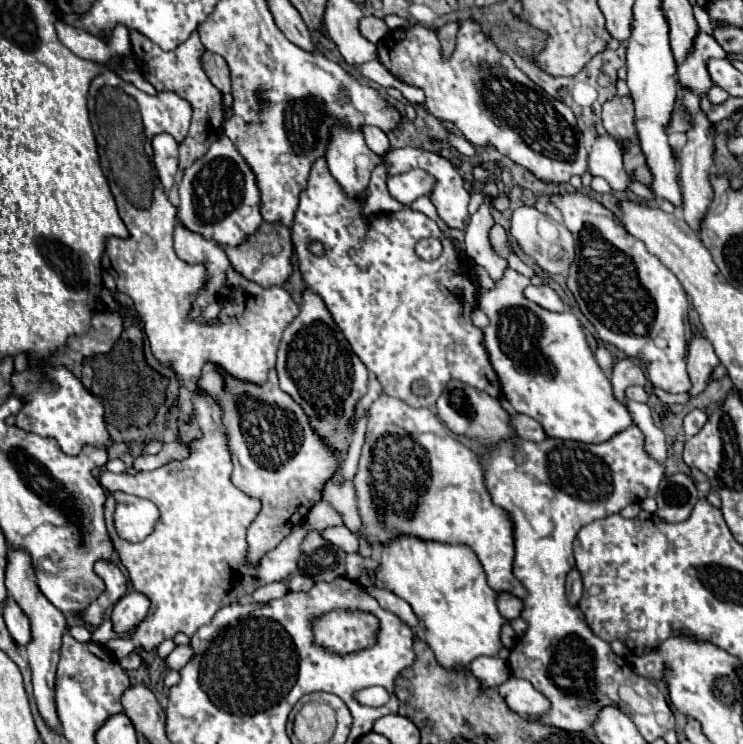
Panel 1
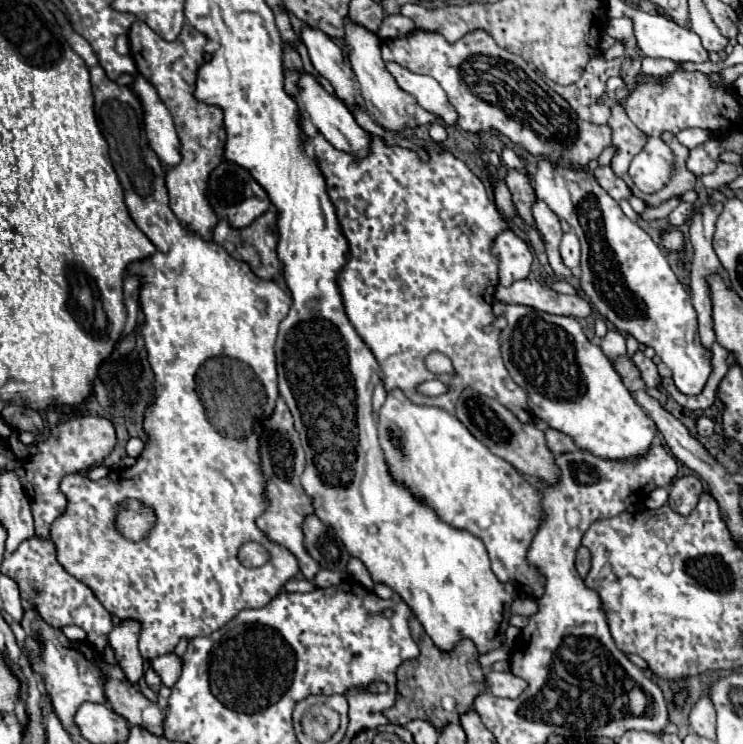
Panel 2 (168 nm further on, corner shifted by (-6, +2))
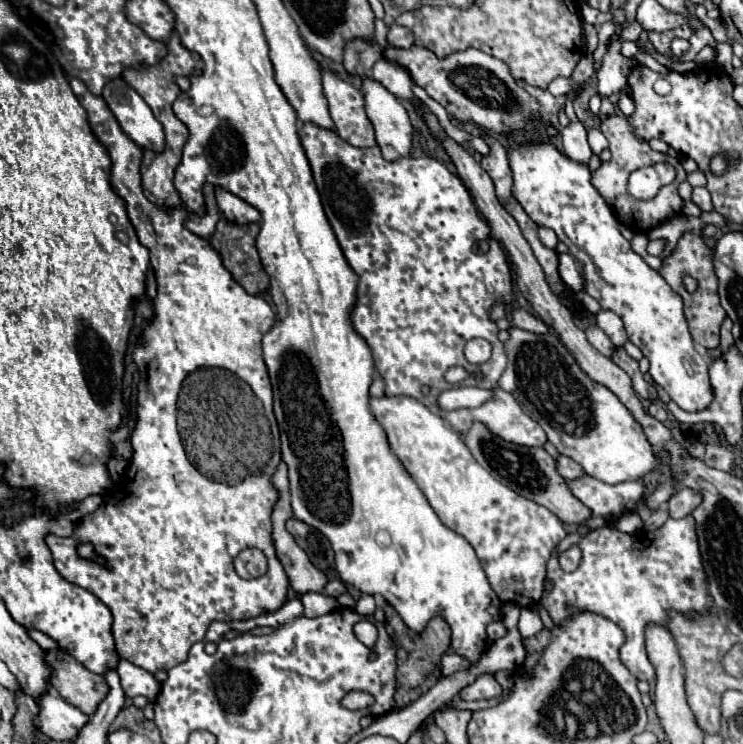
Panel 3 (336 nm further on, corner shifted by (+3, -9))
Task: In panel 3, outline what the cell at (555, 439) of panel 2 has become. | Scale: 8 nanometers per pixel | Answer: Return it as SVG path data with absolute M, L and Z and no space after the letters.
M567 456L557 458L557 470L559 470L559 474L561 474L563 478L567 478L567 480L577 480L577 478L585 476L585 470L583 470L575 460L571 460L571 458L567 458Z

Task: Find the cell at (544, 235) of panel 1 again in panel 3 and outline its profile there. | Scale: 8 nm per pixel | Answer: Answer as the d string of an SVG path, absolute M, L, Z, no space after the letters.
M561 254L559 256L559 274L563 278L563 282L573 290L573 292L581 292L585 286L585 276L577 264L577 260L573 260L569 254Z

